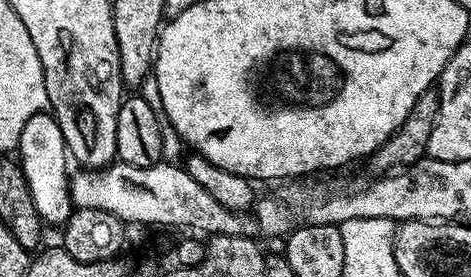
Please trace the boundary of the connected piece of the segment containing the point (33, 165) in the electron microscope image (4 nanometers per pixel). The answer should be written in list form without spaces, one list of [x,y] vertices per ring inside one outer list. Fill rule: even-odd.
[[[45,110],[34,114],[26,126],[22,126],[22,138],[18,149],[18,163],[26,174],[26,182],[30,186],[30,198],[34,198],[34,206],[38,210],[45,225],[67,225],[72,217],[74,205],[68,189],[70,179],[70,153],[62,138],[62,130],[58,126],[55,115]]]

